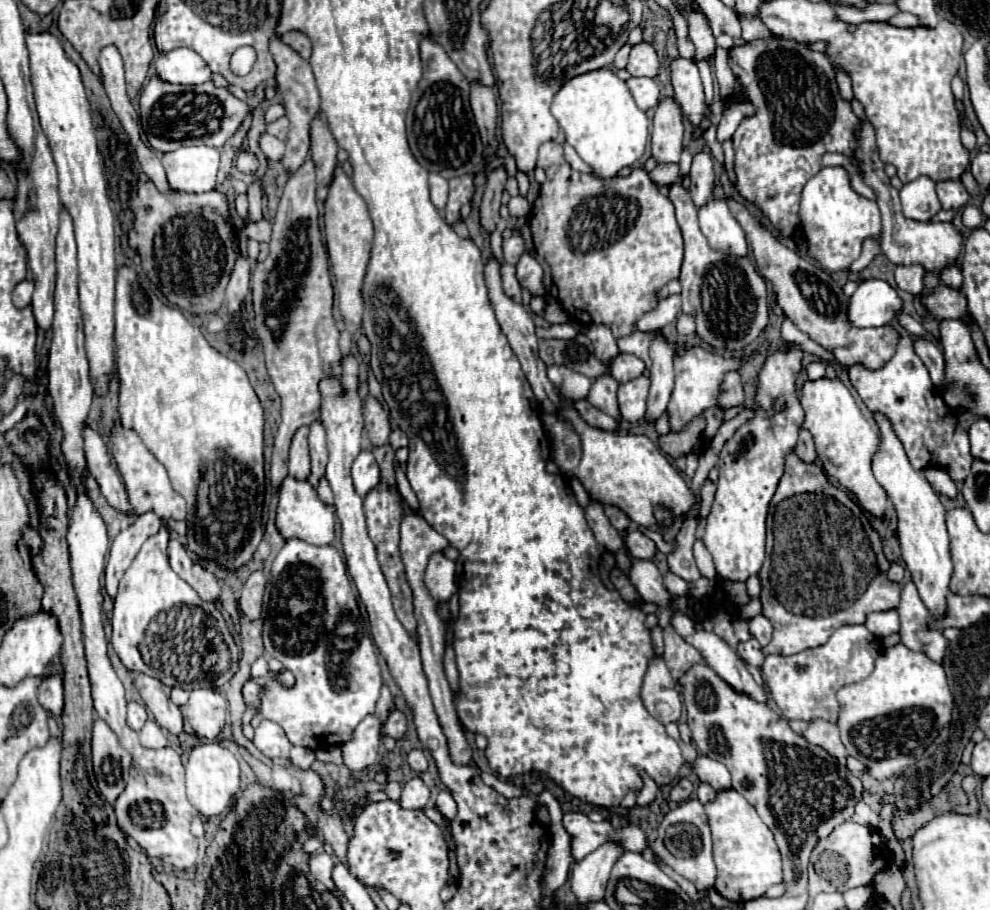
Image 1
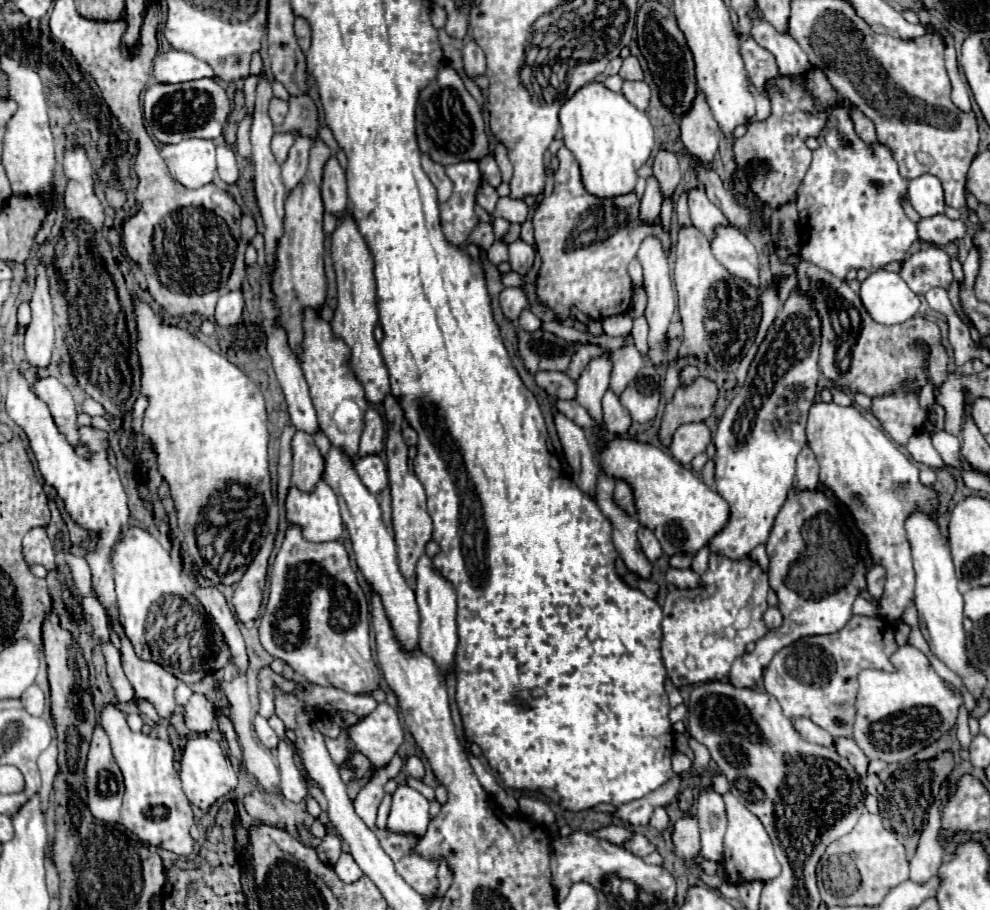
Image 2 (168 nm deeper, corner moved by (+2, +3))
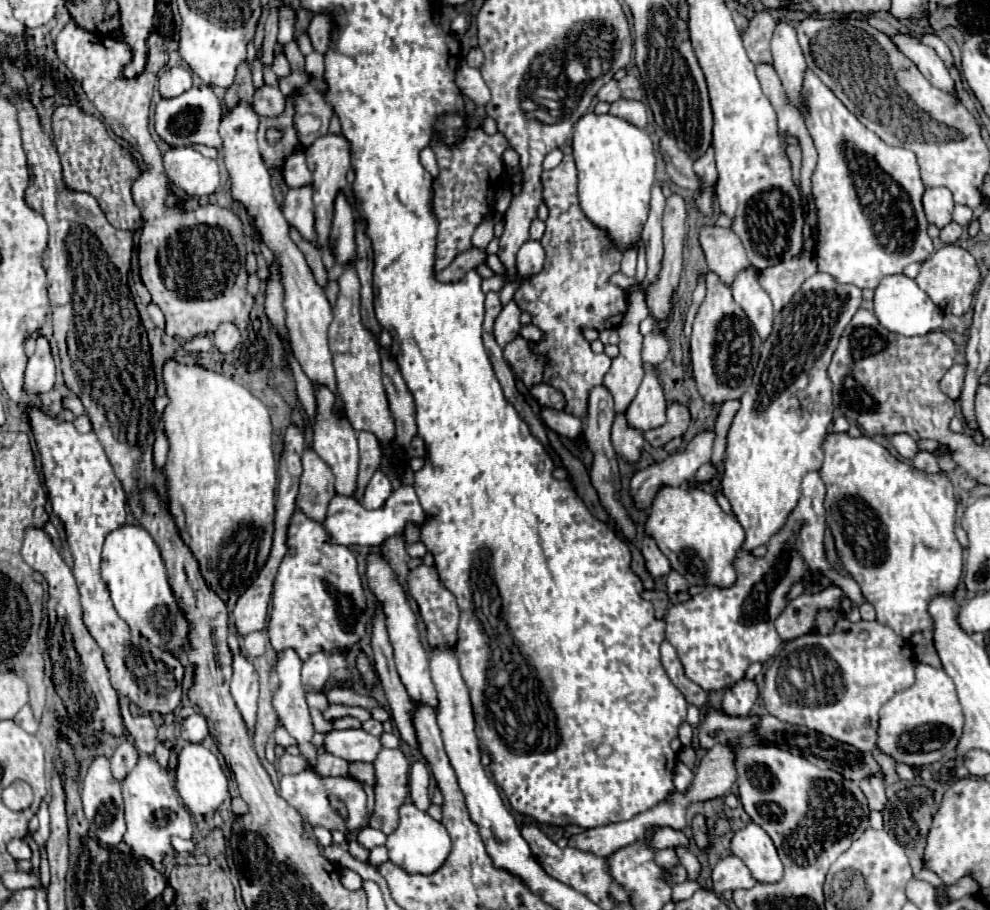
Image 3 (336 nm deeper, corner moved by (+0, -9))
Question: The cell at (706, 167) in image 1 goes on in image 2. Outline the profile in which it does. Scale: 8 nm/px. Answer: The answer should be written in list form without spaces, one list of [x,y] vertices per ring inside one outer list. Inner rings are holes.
[[[692,188],[688,192],[688,204],[690,204],[690,218],[692,218],[692,224],[696,228],[700,228],[708,240],[712,240],[714,236],[714,226],[718,224],[728,224],[726,216],[706,198],[704,190],[700,188]]]

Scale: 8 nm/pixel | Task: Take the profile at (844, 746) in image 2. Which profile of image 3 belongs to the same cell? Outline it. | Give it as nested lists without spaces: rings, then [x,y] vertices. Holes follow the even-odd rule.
[[[874,776],[874,780],[862,780],[860,788],[868,798],[870,810],[880,810],[882,812],[884,806],[886,806],[886,792],[884,792],[882,780],[878,780],[876,776]]]

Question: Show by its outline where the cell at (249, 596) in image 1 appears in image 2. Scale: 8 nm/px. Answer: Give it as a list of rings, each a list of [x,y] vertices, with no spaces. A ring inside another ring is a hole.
[[[270,534],[260,552],[256,554],[256,558],[252,560],[252,564],[248,566],[246,574],[242,576],[242,580],[238,582],[234,596],[232,596],[232,604],[234,610],[240,618],[240,622],[250,622],[258,616],[260,612],[260,604],[262,604],[262,592],[266,586],[266,568],[268,568],[268,556],[272,552],[274,546],[274,534]]]

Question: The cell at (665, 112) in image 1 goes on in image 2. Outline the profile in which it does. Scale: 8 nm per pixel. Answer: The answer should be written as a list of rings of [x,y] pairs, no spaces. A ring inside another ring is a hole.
[[[660,150],[660,152],[656,154],[656,158],[654,158],[652,170],[654,170],[654,176],[656,176],[658,182],[660,182],[662,194],[664,194],[664,196],[672,196],[676,184],[680,182],[680,176],[682,176],[676,154],[666,152],[666,150]]]

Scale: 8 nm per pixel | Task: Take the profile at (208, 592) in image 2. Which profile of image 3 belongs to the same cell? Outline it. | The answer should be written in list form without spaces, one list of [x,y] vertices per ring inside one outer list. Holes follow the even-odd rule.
[[[234,654],[234,676],[230,692],[246,722],[248,734],[254,736],[256,710],[258,710],[258,674],[242,654]]]

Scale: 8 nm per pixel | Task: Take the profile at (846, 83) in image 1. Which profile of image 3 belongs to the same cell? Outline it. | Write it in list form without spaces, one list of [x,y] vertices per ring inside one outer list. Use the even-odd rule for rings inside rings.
[[[950,222],[948,226],[944,226],[942,230],[940,230],[940,240],[944,242],[944,244],[954,244],[958,238],[960,238],[960,234],[962,234],[962,226],[960,224],[956,224],[956,222]]]

